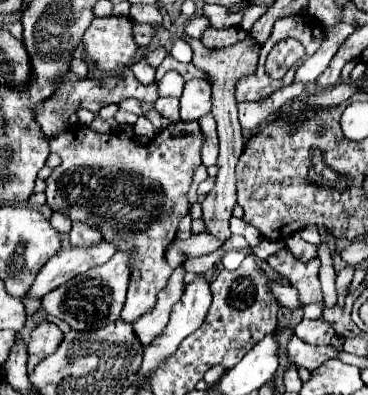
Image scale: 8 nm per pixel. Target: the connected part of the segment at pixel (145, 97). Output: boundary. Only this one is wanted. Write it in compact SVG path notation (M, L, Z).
M125 68L121 74L111 74L111 76L103 78L103 80L91 80L91 78L77 80L77 82L71 82L71 80L69 80L69 82L63 82L63 84L59 86L59 90L57 90L49 100L41 102L41 104L37 106L37 110L35 110L35 114L37 114L37 122L41 124L43 134L45 134L47 138L55 138L57 134L61 134L61 132L67 128L69 116L75 114L75 110L77 110L79 106L89 108L91 112L97 112L101 106L111 104L111 102L121 102L121 100L125 100L125 98L137 98L139 102L149 102L149 104L153 104L153 102L159 98L159 94L157 94L157 84L155 84L155 82L149 84L149 86L141 84L141 82L133 76L133 72L131 72L129 68Z

